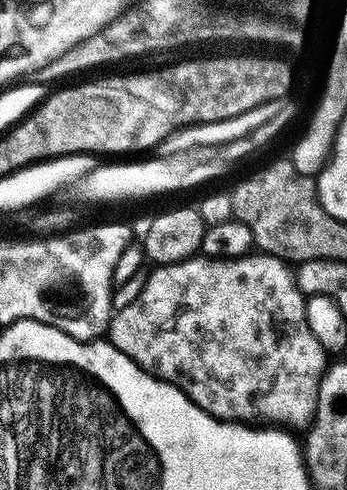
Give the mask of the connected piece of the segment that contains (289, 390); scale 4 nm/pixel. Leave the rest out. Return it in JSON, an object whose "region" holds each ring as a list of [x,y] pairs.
{"region":[[[249,253],[240,259],[193,257],[149,270],[140,299],[113,314],[106,335],[143,371],[174,385],[194,405],[218,420],[267,421],[304,429],[316,412],[320,378],[326,370],[326,352],[310,333],[304,316],[305,302],[285,260],[263,253]]]}

